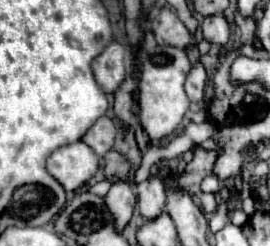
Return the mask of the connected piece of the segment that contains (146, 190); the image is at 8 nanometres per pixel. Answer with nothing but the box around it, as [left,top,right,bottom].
[136,176,166,220]

